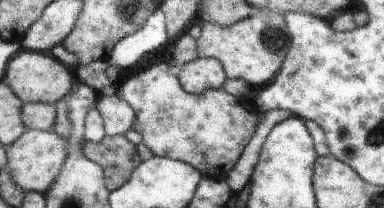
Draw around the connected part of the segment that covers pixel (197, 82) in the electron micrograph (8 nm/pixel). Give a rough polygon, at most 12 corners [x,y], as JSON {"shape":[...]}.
{"shape":[[196,57],[178,69],[186,93],[220,89],[221,61]]}

